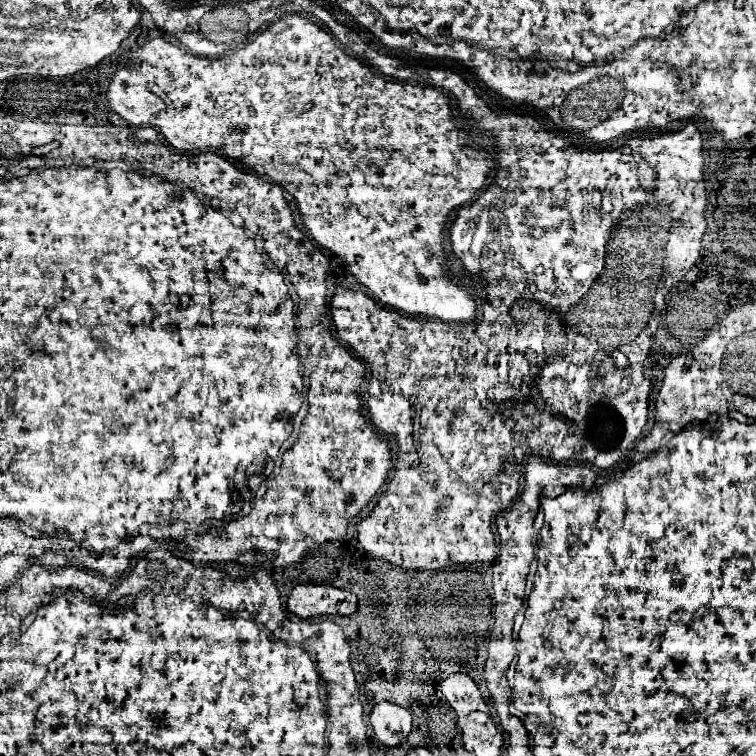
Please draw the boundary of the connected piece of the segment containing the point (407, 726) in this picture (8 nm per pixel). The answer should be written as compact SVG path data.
M379 702L369 714L369 724L385 746L399 746L411 732L411 712L395 702Z

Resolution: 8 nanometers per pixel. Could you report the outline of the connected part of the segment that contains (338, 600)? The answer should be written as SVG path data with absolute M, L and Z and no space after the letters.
M297 584L287 598L289 612L299 618L349 616L357 610L357 598L349 590L323 584Z

